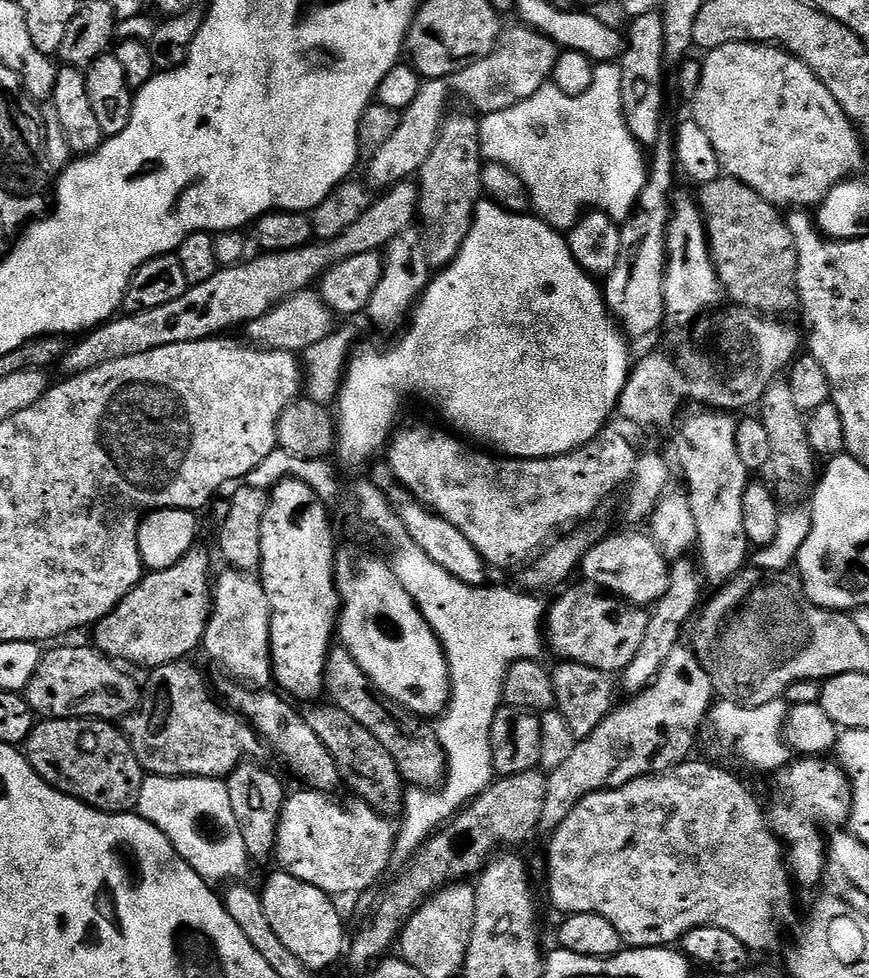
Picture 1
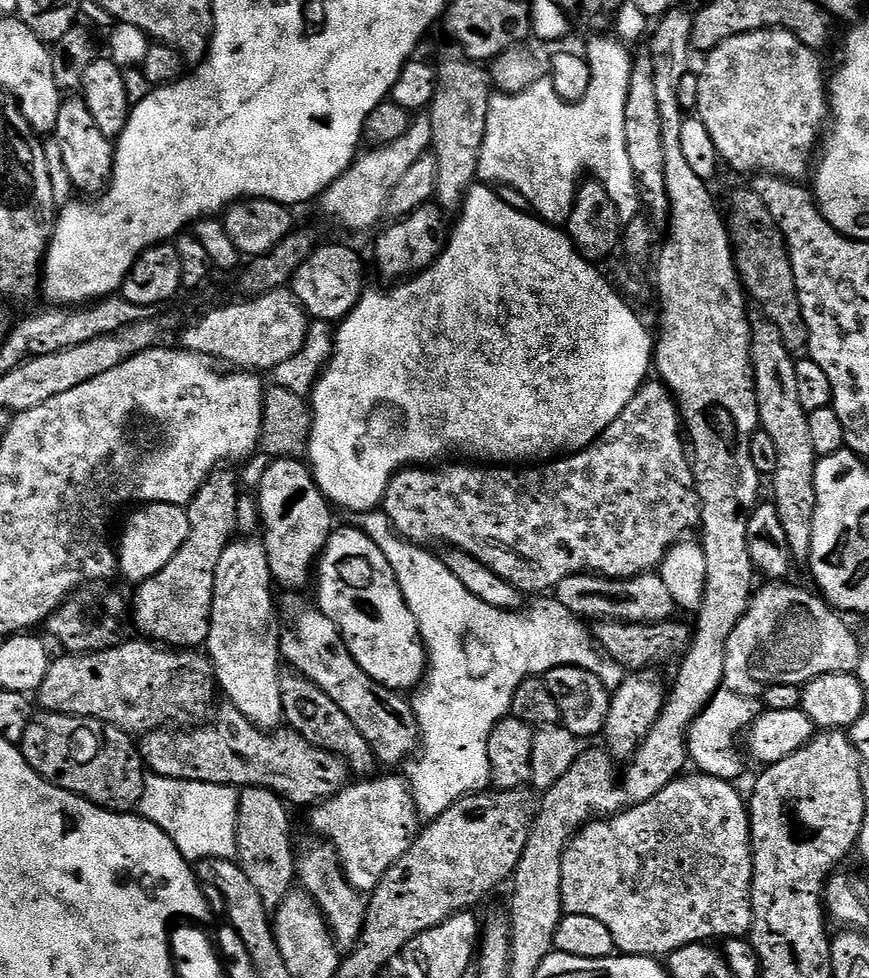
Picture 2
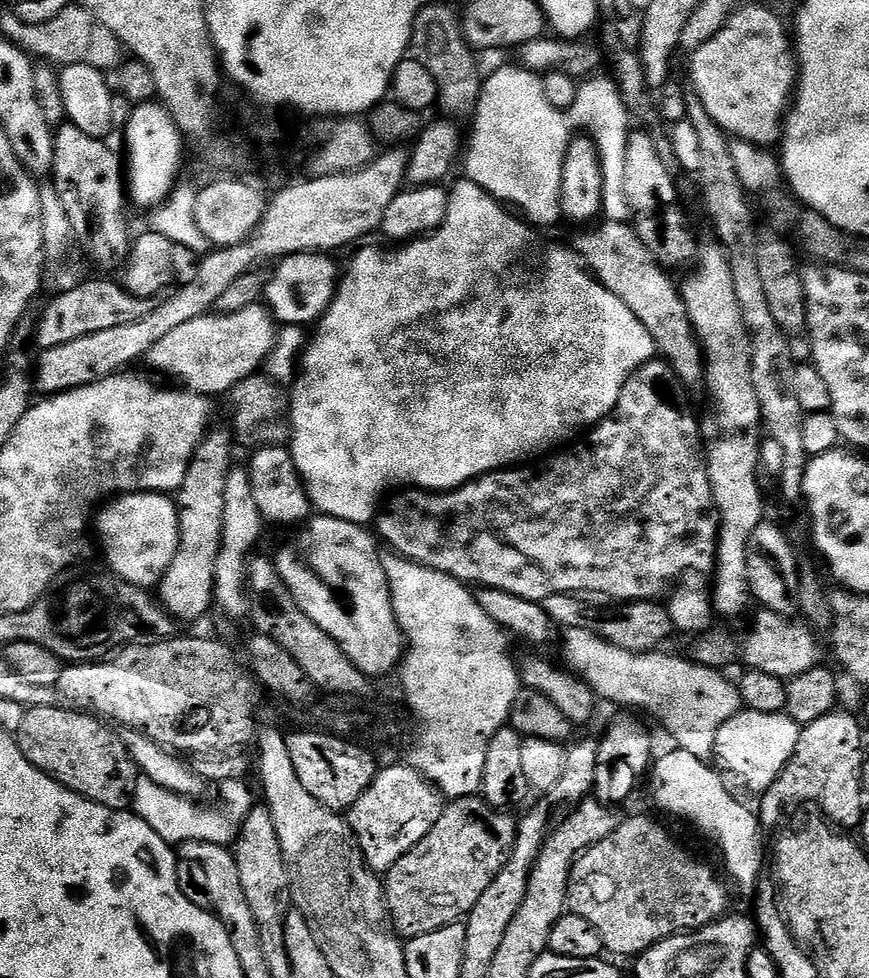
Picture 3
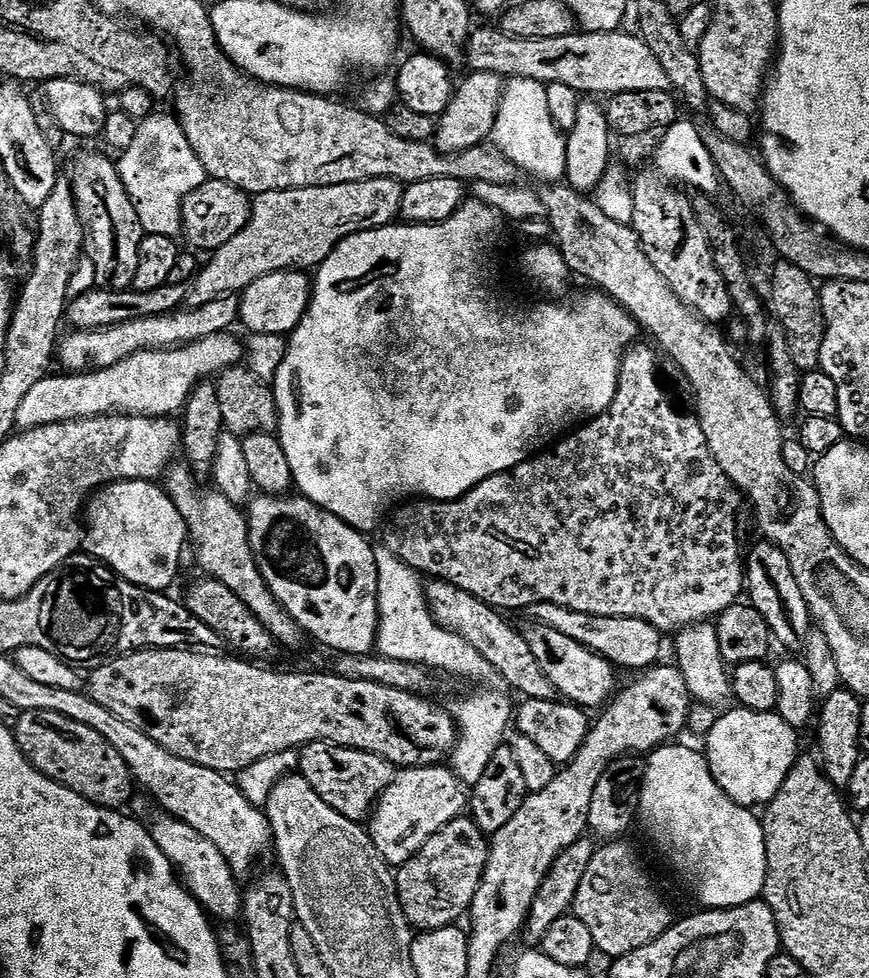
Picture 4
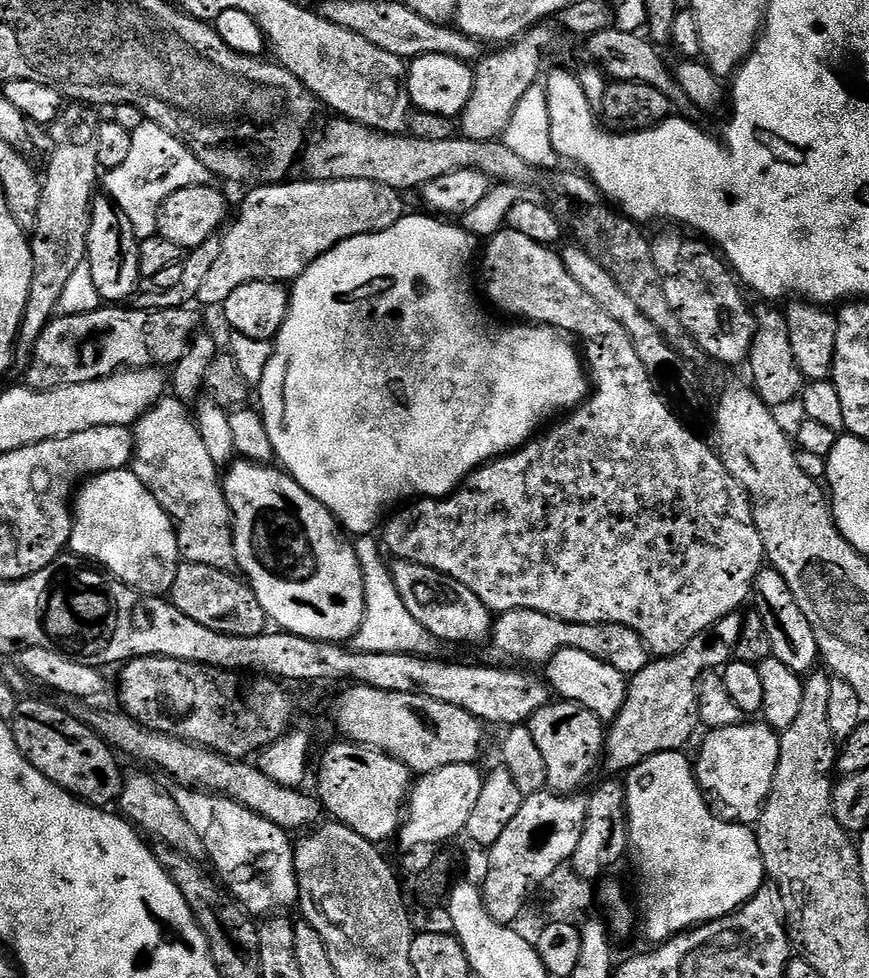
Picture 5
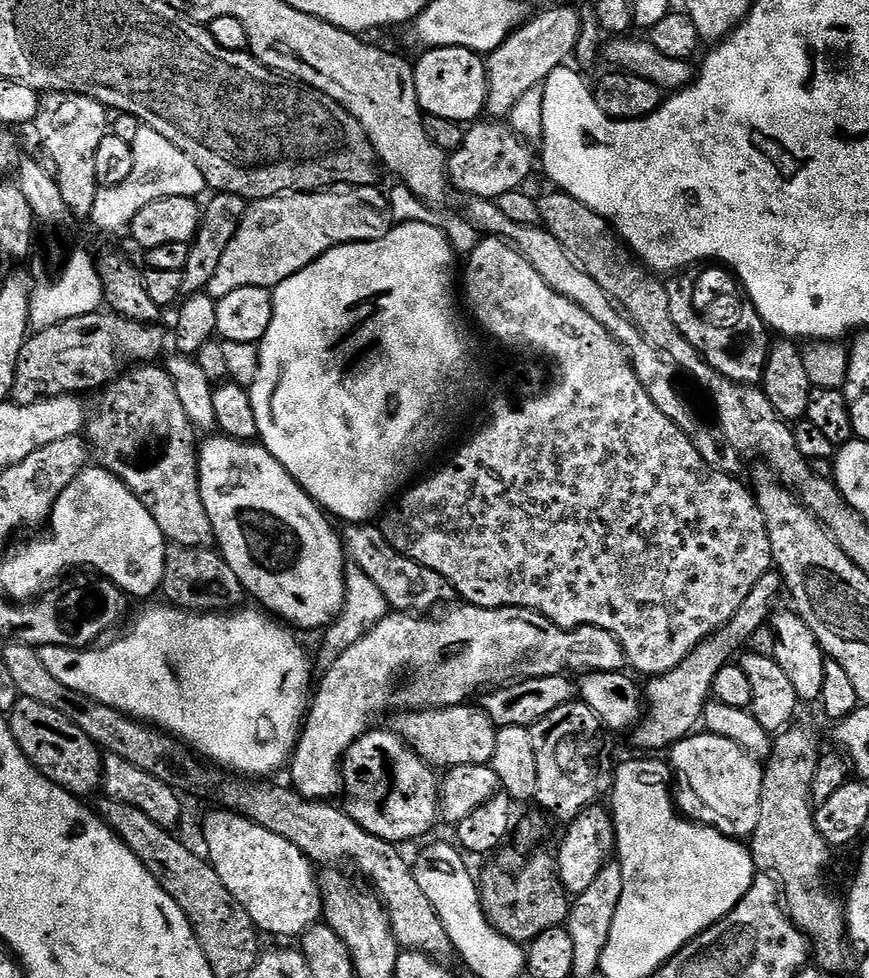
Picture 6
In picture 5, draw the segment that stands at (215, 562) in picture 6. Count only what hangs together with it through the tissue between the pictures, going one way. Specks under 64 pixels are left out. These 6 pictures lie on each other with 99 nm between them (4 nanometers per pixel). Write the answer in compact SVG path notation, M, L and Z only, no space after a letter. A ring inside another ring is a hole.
M181 563L170 599L186 618L194 618L194 622L202 622L202 626L222 634L262 636L270 624L268 615L262 610L262 602L258 602L250 585L239 575L223 572L214 566Z

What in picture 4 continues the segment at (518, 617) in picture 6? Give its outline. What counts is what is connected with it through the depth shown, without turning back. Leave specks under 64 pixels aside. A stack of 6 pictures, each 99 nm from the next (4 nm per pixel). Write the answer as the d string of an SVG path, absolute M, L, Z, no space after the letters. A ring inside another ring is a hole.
M533 604L530 615L533 616L531 618L533 621L558 630L558 634L566 634L566 638L574 638L574 642L582 642L582 646L606 658L617 669L647 670L661 659L659 656L662 634L645 620L625 616L584 616L581 612L557 604Z

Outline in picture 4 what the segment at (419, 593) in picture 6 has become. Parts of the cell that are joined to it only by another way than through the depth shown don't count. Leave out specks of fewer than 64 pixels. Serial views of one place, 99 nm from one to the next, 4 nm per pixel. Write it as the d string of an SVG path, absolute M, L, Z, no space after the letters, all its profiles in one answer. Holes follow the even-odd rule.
M435 578L424 584L424 599L428 602L428 613L436 622L470 642L470 646L474 646L474 650L478 650L478 654L486 658L493 673L497 677L500 675L514 691L521 692L521 697L529 700L557 699L557 690L550 684L549 678L542 674L542 666L538 666L534 654L530 654L530 646L524 641L523 631L519 627L511 628L500 617L503 615L497 609L474 598L474 594L466 594L466 590Z

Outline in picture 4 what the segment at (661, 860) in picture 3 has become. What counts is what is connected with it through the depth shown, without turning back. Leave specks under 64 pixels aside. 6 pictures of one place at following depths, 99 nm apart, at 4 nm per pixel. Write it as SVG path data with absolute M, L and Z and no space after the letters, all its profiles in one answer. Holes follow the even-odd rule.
M608 842L603 845L605 848L597 847L595 851L593 851L592 857L590 858L590 866L586 866L586 874L582 874L582 882L578 882L578 894L576 895L576 903L574 905L575 916L582 922L586 922L586 927L590 929L590 938L594 938L596 952L599 953L599 955L608 956L607 958L625 956L634 950L638 950L642 946L646 946L650 942L654 942L667 928L672 927L674 923L674 915L672 916L671 910L668 909L667 902L660 897L659 890L652 888L652 880L648 877L647 870L640 865L640 860L636 857L635 850L632 849L630 845L622 843L624 842Z

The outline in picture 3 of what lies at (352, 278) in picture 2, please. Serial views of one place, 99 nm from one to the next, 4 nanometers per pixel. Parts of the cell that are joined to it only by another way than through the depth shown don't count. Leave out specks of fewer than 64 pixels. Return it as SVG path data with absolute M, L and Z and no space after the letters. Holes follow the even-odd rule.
M299 252L284 257L275 265L276 273L269 275L264 285L264 300L273 320L281 325L301 326L312 326L319 321L336 297L338 264L336 268L332 259L331 255L323 252Z

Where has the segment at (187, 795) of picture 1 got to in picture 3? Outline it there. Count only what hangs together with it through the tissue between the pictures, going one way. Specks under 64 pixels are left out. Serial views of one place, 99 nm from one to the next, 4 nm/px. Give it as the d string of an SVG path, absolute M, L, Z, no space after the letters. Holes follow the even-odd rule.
M141 775L136 782L132 795L134 811L158 834L165 842L173 846L189 844L190 842L210 842L211 844L231 845L240 832L240 824L246 814L254 806L252 792L244 780L226 780L219 785L220 796L224 799L221 808L207 808L195 799L179 796L162 786L152 782L150 778Z

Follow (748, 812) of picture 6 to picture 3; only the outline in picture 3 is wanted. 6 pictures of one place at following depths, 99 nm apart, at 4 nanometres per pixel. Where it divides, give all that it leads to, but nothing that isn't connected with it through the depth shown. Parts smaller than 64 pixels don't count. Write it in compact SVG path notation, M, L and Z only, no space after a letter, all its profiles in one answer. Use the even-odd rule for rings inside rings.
M742 710L718 730L714 756L724 763L725 773L733 772L750 791L763 794L790 762L794 746L798 746L800 730L801 725L795 724L787 714Z

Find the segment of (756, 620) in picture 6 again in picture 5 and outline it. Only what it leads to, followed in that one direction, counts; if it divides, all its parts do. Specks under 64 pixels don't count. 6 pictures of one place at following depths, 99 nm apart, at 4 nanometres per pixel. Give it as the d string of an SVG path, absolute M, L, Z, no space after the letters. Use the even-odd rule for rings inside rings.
M739 611L727 613L722 619L715 620L706 630L686 645L683 652L676 652L672 656L661 656L653 659L637 676L627 681L628 693L621 712L607 725L602 751L602 764L609 768L609 773L624 774L636 764L641 764L659 752L678 752L684 743L695 734L696 728L701 727L699 718L699 690L700 679L705 673L723 669L729 660L733 659L736 643L740 640L740 631L744 628L744 620Z

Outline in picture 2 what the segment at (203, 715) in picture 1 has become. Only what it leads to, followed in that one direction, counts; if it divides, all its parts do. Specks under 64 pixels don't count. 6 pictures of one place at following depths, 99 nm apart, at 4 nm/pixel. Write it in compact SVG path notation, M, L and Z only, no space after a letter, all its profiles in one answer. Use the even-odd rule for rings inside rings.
M221 703L216 724L204 722L187 730L157 728L139 737L144 767L151 775L190 782L210 782L227 788L268 788L289 805L315 806L336 796L349 783L348 765L287 726L275 734L261 732L233 704Z

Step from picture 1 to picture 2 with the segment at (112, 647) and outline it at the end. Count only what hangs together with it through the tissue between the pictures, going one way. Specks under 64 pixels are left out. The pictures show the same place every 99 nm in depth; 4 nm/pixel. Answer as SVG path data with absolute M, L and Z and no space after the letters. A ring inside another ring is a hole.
M217 470L208 475L206 482L186 505L190 534L186 542L166 562L166 566L149 580L139 581L136 597L130 600L130 620L136 623L141 637L173 650L196 650L207 645L210 618L214 602L214 574L222 550L232 543L237 531L236 515L242 495L235 471Z

